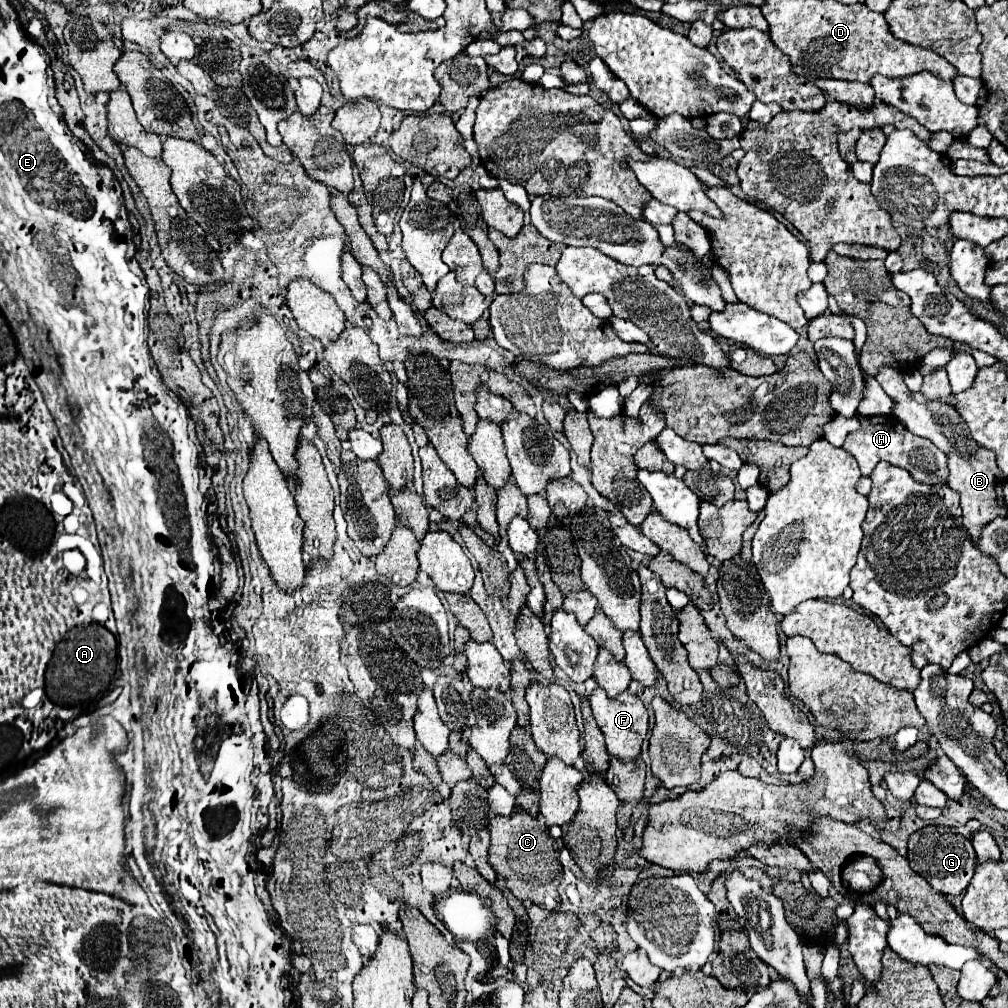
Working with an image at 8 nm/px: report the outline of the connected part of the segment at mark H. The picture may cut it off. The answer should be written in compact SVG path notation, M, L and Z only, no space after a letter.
M861 416L861 428L851 432L843 444L847 452L851 452L861 468L863 476L873 472L879 460L905 468L917 482L947 486L947 456L927 438L919 438L911 434L895 416Z

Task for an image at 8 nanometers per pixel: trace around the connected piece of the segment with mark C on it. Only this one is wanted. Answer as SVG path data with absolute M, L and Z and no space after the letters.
M519 810L511 816L497 816L487 826L491 834L489 846L489 864L495 872L505 878L507 888L519 900L531 900L533 904L553 910L561 904L559 896L559 882L561 878L535 878L535 874L563 874L563 866L559 862L559 850L555 840L549 836L549 828L539 820L529 816L527 812Z

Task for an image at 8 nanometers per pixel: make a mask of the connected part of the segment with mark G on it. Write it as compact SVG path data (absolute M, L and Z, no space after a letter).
M925 826L911 834L909 838L909 864L911 868L921 874L935 892L939 894L949 894L949 896L959 896L967 886L975 870L975 850L971 846L971 840L965 838L963 834L957 832L957 828L949 826Z

